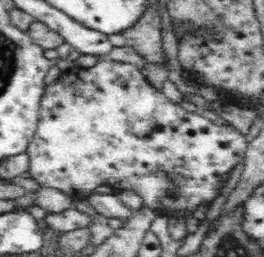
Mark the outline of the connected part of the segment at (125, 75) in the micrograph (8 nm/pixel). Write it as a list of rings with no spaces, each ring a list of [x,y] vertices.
[[[101,59],[93,67],[89,69],[76,68],[81,73],[81,79],[79,81],[71,81],[69,83],[54,83],[47,86],[47,91],[43,94],[42,100],[40,101],[39,110],[39,123],[38,129],[31,139],[27,147],[27,155],[29,156],[29,173],[31,178],[35,179],[40,187],[53,187],[61,190],[61,192],[71,196],[75,200],[86,198],[96,187],[99,185],[111,185],[115,189],[135,189],[135,193],[141,196],[143,200],[143,206],[149,208],[151,211],[155,211],[157,215],[167,215],[168,217],[178,217],[181,209],[187,209],[185,213],[193,211],[199,203],[201,205],[207,205],[211,203],[217,195],[219,195],[219,187],[221,187],[221,181],[229,177],[229,171],[244,159],[244,155],[247,149],[247,139],[233,131],[231,127],[225,127],[225,125],[215,125],[211,123],[211,120],[201,117],[201,115],[195,115],[195,112],[189,112],[179,104],[173,103],[168,99],[165,99],[163,93],[155,91],[143,77],[143,73],[137,69],[137,66],[125,64],[119,61],[112,61]]]

